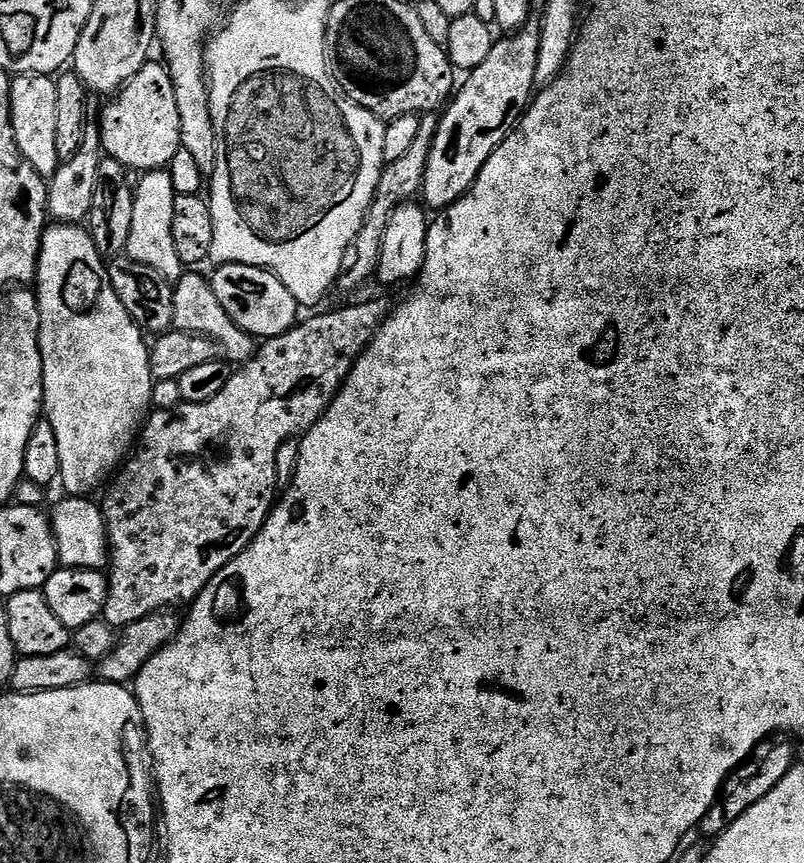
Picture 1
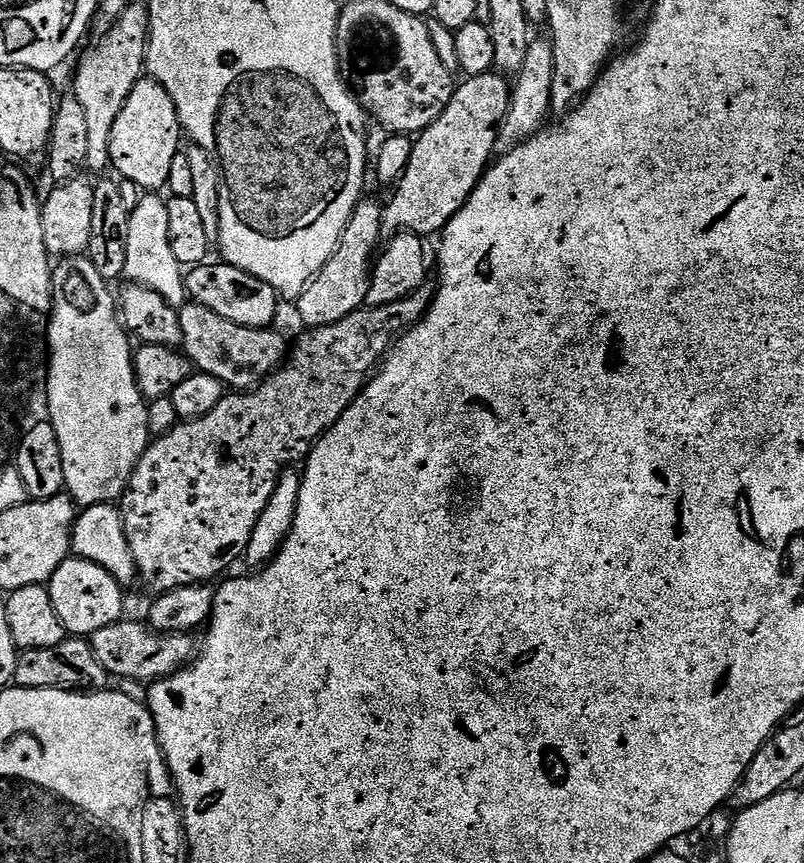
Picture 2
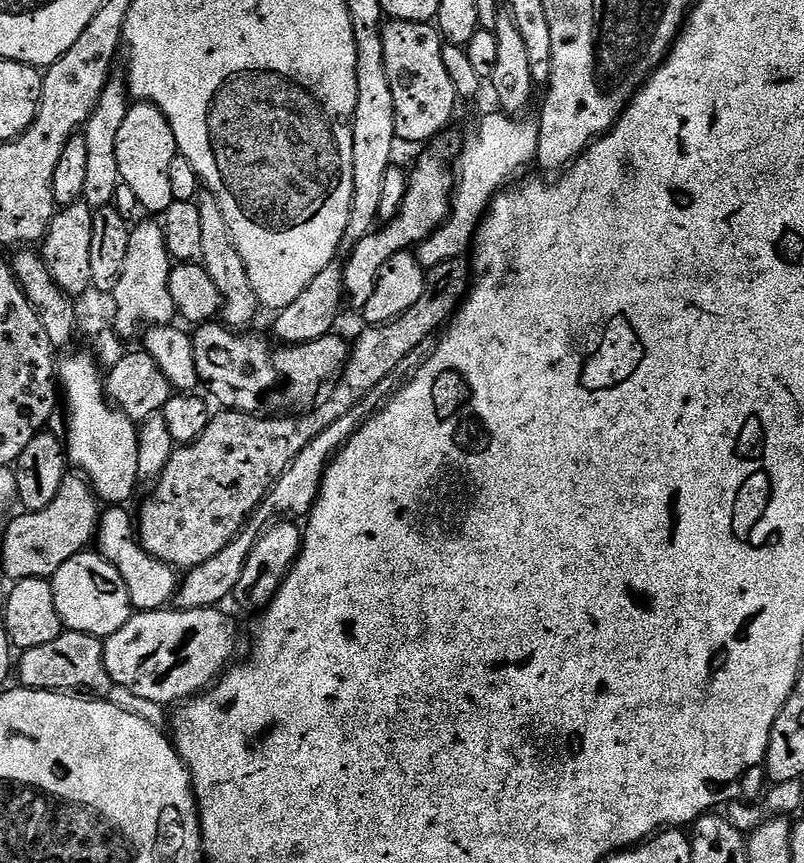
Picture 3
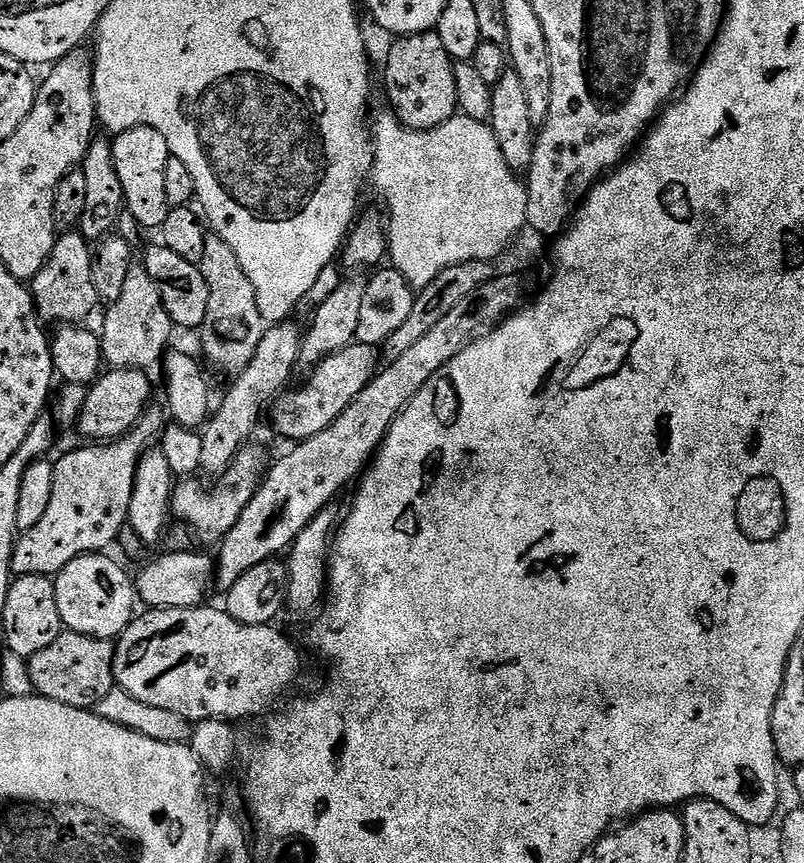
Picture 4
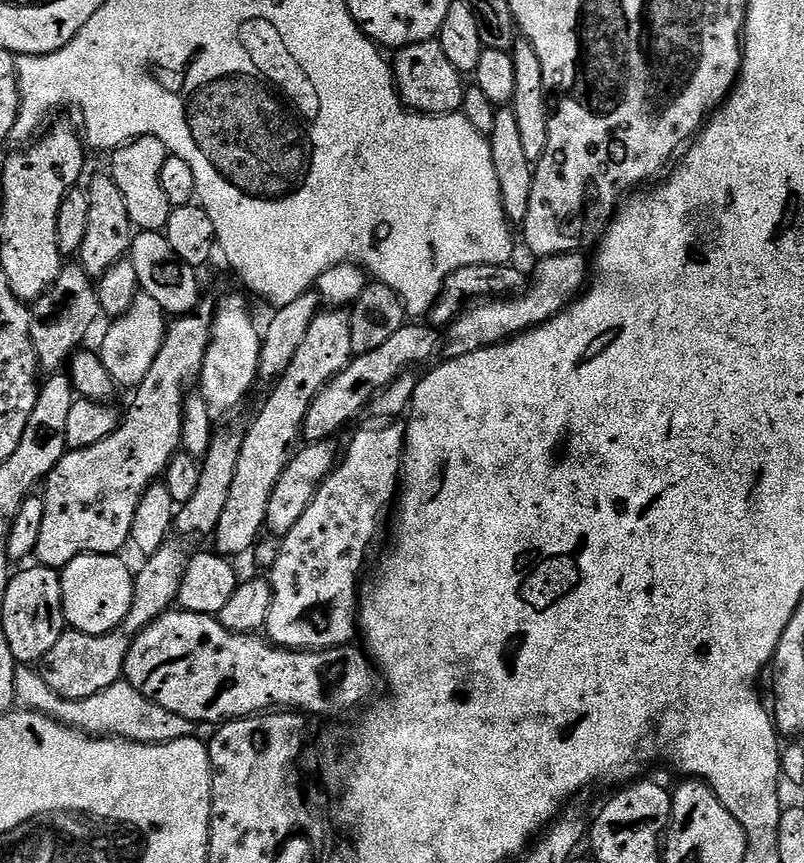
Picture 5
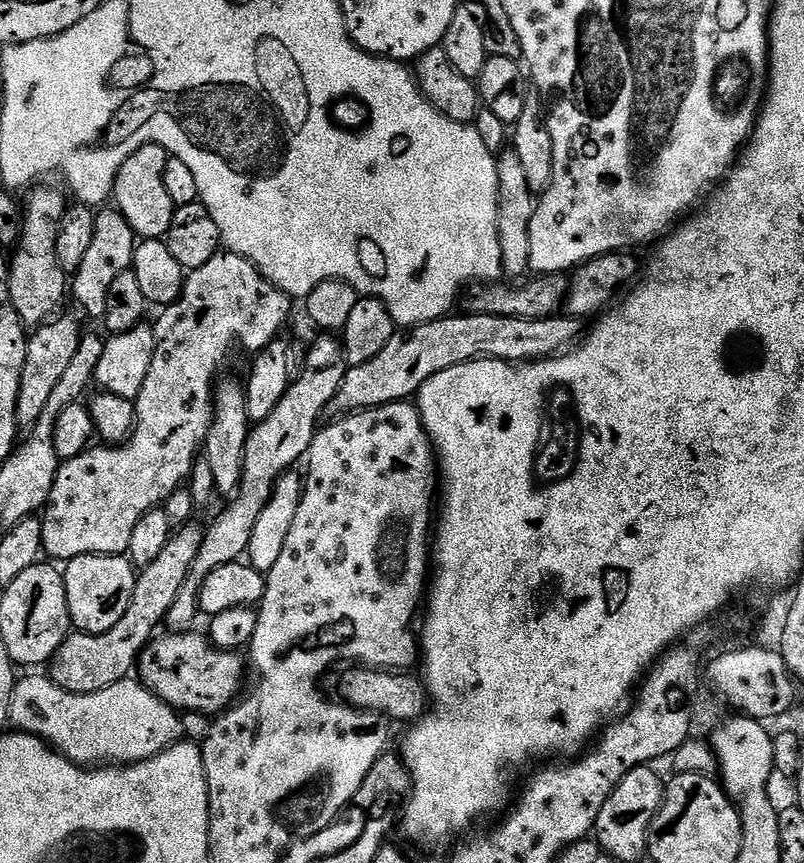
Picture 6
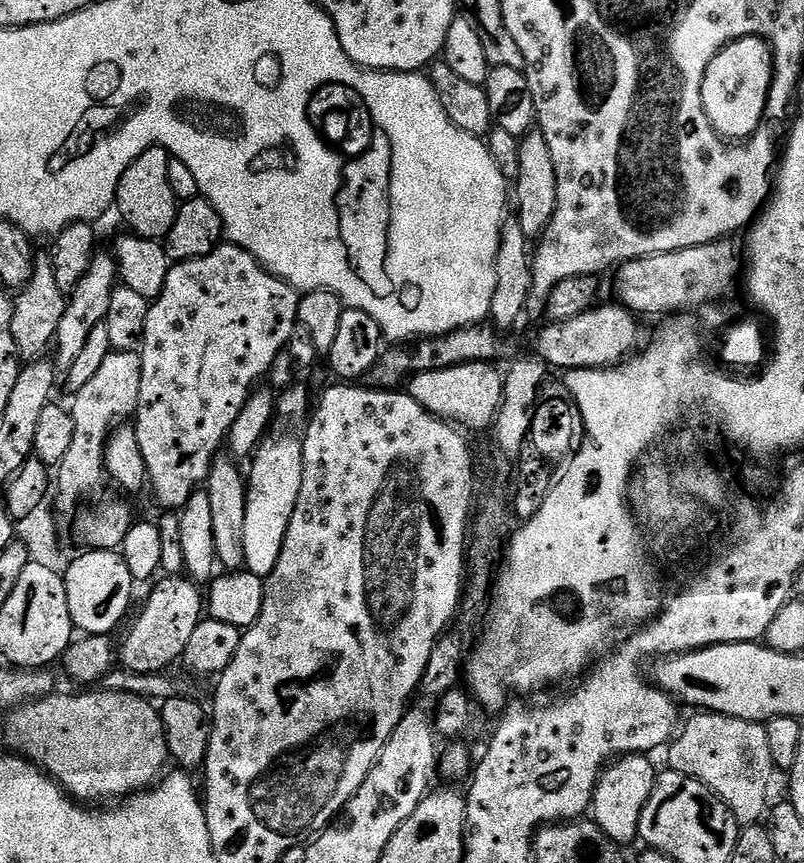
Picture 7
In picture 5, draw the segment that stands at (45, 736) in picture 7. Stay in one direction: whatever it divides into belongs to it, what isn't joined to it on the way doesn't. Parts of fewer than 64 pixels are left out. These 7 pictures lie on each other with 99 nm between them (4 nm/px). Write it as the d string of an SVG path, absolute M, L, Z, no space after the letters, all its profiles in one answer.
M20 666L14 674L14 694L21 709L40 712L77 732L97 738L133 740L136 744L165 744L186 738L194 732L193 721L182 718L182 714L174 714L174 710L162 710L162 706L150 702L150 698L134 690L134 686L123 678L90 698L63 700L54 694L54 690L50 690L50 686L46 686L35 667Z

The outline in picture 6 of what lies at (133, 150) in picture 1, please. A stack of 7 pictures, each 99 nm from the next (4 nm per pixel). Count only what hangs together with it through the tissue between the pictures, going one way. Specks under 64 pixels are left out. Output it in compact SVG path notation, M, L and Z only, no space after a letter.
M147 144L134 150L134 154L130 154L126 162L122 162L112 187L111 199L114 204L116 200L115 207L126 218L126 222L130 222L141 241L167 237L172 215L177 210L162 182L162 173L166 171L168 158L168 151L157 144Z

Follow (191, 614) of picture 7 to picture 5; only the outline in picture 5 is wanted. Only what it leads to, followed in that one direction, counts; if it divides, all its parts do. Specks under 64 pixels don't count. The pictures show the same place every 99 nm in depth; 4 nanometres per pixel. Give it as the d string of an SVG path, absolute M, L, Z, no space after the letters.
M321 310L310 324L310 330L298 346L293 360L280 379L271 385L272 393L252 420L238 456L238 470L230 486L230 499L218 518L214 533L215 551L229 558L237 558L257 543L256 535L266 528L270 494L282 478L282 470L296 457L302 440L304 419L321 390L328 385L352 360L352 317L344 310Z

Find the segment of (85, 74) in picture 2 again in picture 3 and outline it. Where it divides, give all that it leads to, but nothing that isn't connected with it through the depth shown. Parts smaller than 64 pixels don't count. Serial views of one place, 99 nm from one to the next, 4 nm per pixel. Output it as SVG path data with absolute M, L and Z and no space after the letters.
M109 79L102 90L88 123L84 125L82 134L86 138L88 148L88 168L86 170L86 190L83 203L89 208L107 208L113 203L116 191L121 191L122 181L118 170L118 129L126 118L130 107L130 93L123 79Z

